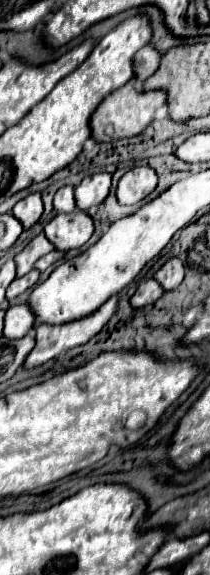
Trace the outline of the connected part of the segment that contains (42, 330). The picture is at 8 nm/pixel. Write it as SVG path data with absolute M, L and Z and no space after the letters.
M117 295L109 297L103 303L103 307L99 307L93 315L85 319L77 319L65 325L41 325L37 329L37 343L33 351L27 355L23 367L25 369L39 367L49 359L55 359L61 353L69 351L71 347L87 343L111 319L111 315L115 313L115 307L117 307Z

